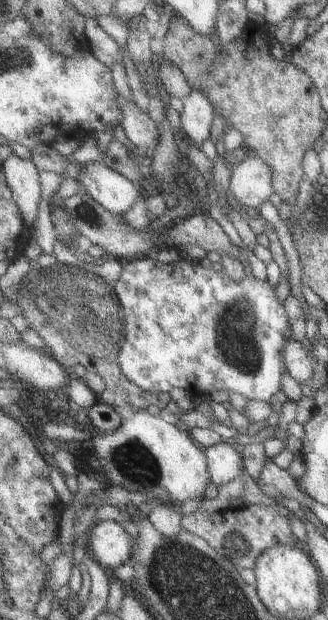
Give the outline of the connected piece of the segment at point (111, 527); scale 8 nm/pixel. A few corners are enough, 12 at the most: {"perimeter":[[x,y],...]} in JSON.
{"perimeter":[[99,520],[88,553],[110,572],[130,563],[137,541],[120,522]]}

